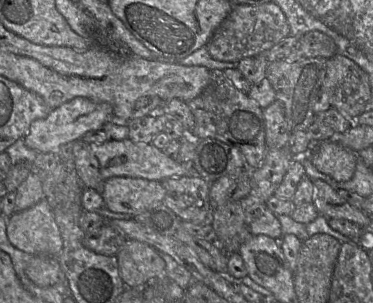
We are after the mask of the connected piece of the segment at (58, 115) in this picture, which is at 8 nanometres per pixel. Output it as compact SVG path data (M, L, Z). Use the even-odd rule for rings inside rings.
M76 97L52 109L45 118L34 120L23 140L28 148L38 153L52 153L64 144L81 140L88 131L102 129L112 119L113 106L110 103Z

